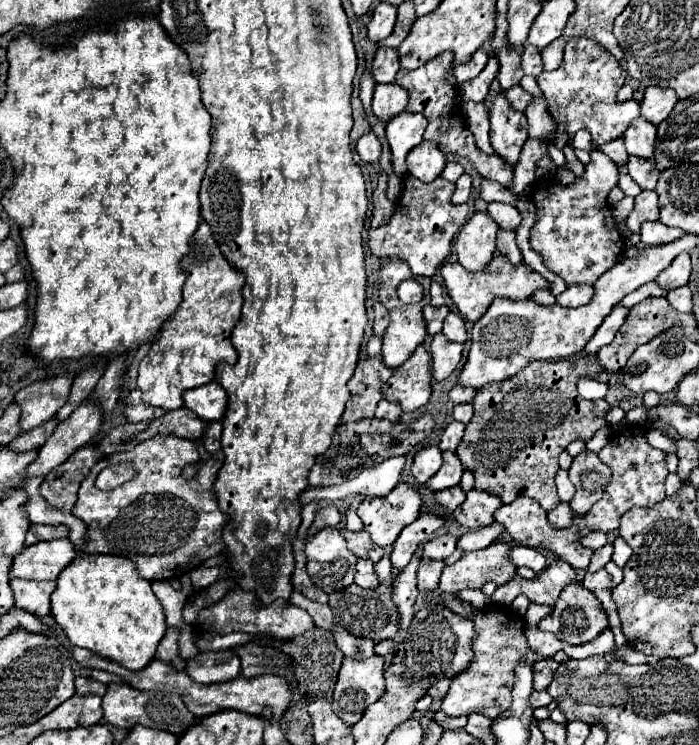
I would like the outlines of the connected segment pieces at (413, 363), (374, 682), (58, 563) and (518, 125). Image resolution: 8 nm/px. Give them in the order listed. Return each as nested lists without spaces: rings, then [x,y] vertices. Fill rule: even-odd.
[[[419,346],[411,358],[401,364],[395,374],[381,388],[383,398],[397,402],[403,412],[413,412],[429,400],[431,394],[431,358],[423,346]]]
[[[371,656],[367,660],[353,660],[345,658],[339,670],[339,678],[335,684],[333,692],[333,712],[349,726],[353,726],[357,720],[361,720],[365,708],[373,704],[385,690],[385,680],[383,680],[383,658],[381,656]]]
[[[69,538],[37,542],[33,546],[23,548],[23,552],[13,558],[9,578],[55,580],[75,556],[77,552]]]
[[[497,96],[489,114],[491,120],[491,146],[511,166],[519,162],[521,148],[527,140],[527,118],[523,112],[511,108],[505,96]]]

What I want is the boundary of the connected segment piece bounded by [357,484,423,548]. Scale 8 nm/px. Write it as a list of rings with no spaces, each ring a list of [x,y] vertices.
[[[397,484],[383,498],[365,498],[359,504],[357,514],[371,540],[385,548],[393,544],[405,526],[419,518],[421,504],[421,496],[411,484]]]

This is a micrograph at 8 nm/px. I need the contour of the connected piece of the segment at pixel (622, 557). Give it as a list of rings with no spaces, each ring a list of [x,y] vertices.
[[[617,536],[615,538],[615,542],[613,542],[613,546],[615,546],[615,552],[613,552],[613,562],[617,564],[617,566],[625,566],[625,562],[629,560],[629,556],[631,556],[631,548],[629,548],[629,544],[621,538],[621,536]]]

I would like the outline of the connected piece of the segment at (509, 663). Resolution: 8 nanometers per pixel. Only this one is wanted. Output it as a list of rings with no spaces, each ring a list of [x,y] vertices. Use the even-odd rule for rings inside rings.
[[[489,604],[483,610],[475,610],[473,618],[477,630],[477,638],[473,642],[475,660],[471,662],[471,668],[467,668],[465,672],[451,680],[451,688],[441,702],[441,712],[445,712],[447,716],[469,716],[473,712],[479,712],[485,714],[487,718],[497,718],[511,706],[515,664],[519,664],[519,660],[527,660],[527,664],[535,664],[539,660],[539,656],[531,652],[527,638],[523,634],[525,620],[519,614],[507,612],[513,610],[501,604]]]

